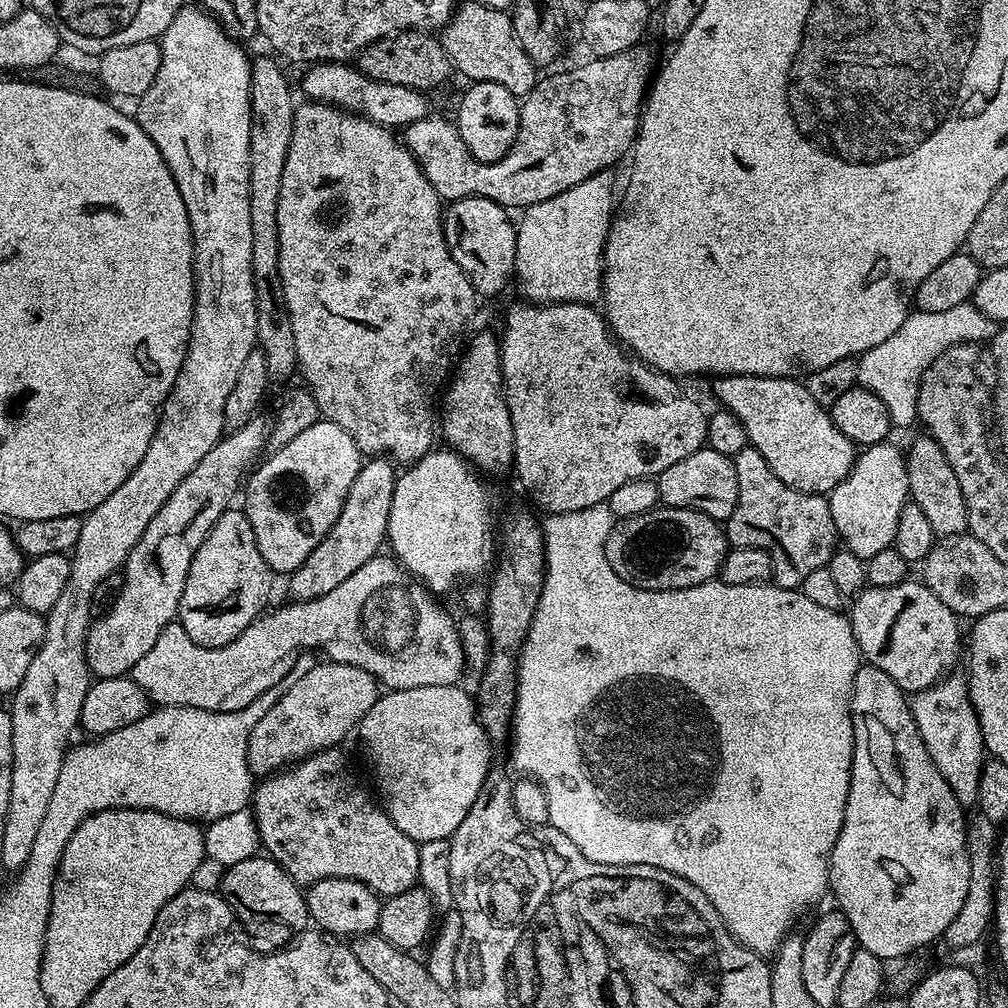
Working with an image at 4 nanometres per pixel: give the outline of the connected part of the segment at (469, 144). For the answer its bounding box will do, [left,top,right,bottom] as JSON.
[454,80,521,164]

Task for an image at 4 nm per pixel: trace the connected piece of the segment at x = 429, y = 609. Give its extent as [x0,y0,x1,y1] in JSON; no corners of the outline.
[130,554,466,712]

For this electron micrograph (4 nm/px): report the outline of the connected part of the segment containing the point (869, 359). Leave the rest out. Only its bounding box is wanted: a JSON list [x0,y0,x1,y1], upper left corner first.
[858,302,997,429]

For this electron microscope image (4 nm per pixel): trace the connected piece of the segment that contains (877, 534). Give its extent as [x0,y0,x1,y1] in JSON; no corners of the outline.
[828,441,909,562]

